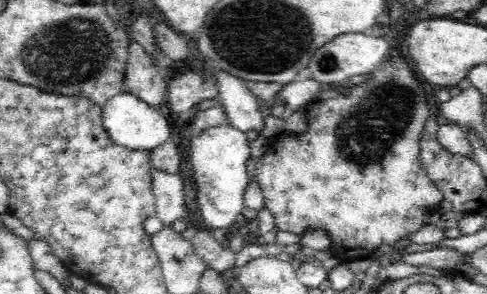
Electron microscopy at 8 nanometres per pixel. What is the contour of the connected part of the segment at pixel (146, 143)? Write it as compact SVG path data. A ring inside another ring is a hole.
M132 93L117 94L101 107L105 131L119 146L150 152L170 140L170 120L166 119L159 109L155 109Z

